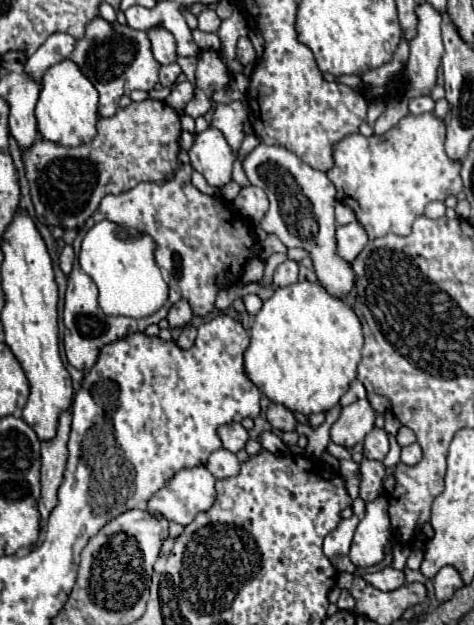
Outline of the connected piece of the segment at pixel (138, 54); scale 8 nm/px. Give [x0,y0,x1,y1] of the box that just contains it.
[69,16,161,116]

